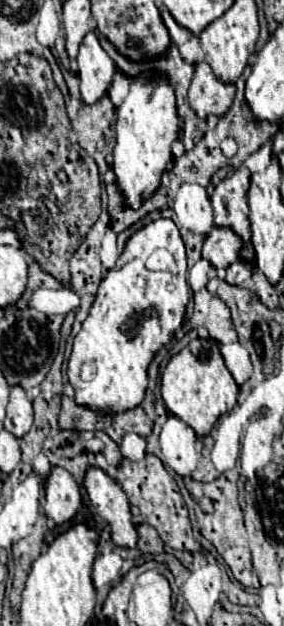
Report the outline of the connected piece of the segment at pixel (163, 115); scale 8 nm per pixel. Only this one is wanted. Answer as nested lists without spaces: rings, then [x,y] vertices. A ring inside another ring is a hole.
[[[149,72],[131,78],[131,88],[123,104],[117,108],[113,172],[123,190],[125,204],[139,208],[159,186],[161,174],[171,162],[171,144],[179,134],[179,116],[175,104],[175,88],[153,88]]]

